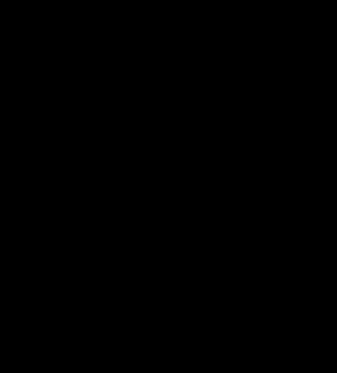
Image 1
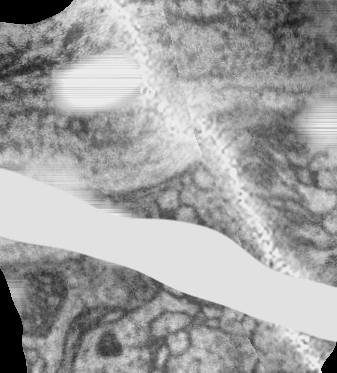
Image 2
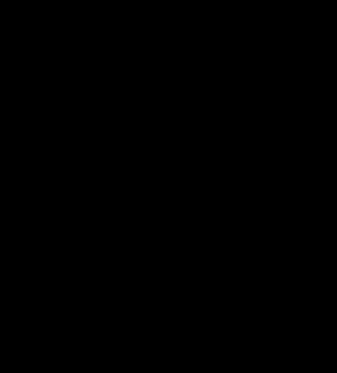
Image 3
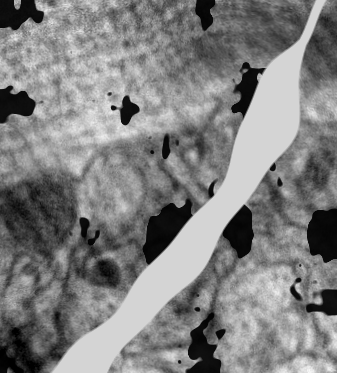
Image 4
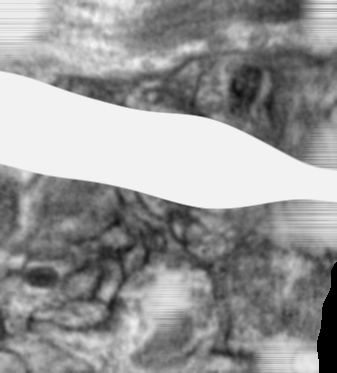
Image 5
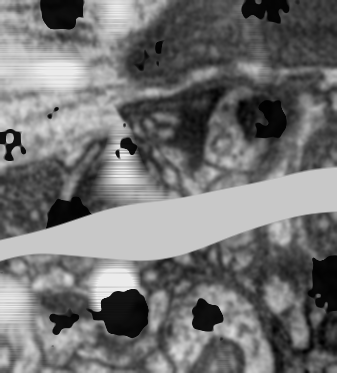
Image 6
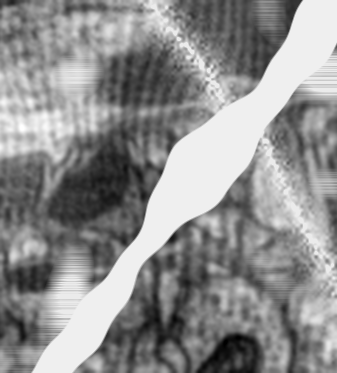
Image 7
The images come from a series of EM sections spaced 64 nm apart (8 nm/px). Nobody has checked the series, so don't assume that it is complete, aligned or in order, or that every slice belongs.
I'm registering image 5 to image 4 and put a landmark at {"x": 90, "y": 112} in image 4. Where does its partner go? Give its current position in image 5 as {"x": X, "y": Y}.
{"x": 57, "y": 41}

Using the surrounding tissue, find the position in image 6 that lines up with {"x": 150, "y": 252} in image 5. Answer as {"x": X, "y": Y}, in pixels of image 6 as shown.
{"x": 197, "y": 283}

